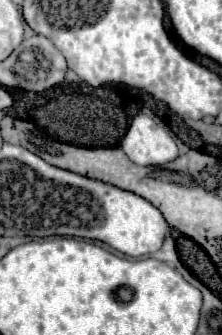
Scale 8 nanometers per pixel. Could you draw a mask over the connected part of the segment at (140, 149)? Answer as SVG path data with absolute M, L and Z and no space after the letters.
M134 116L124 140L122 150L138 166L162 166L178 156L178 146L170 132L152 116Z

